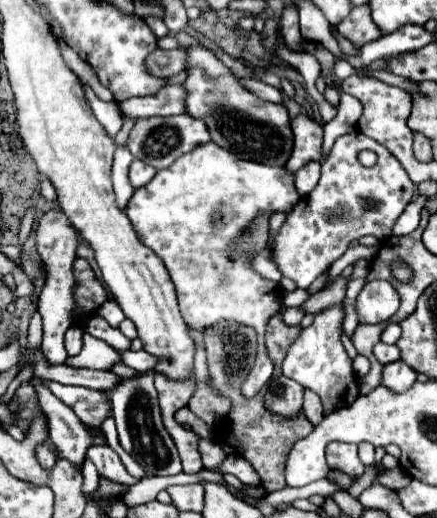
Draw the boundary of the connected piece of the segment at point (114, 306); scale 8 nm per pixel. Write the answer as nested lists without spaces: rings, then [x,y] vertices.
[[[108,299],[108,301],[106,301],[106,305],[102,305],[96,313],[98,313],[100,317],[104,317],[112,327],[118,327],[118,325],[120,325],[120,321],[124,319],[122,309],[120,309],[120,307],[118,307],[118,303],[116,303],[116,301],[112,301],[112,299]]]

